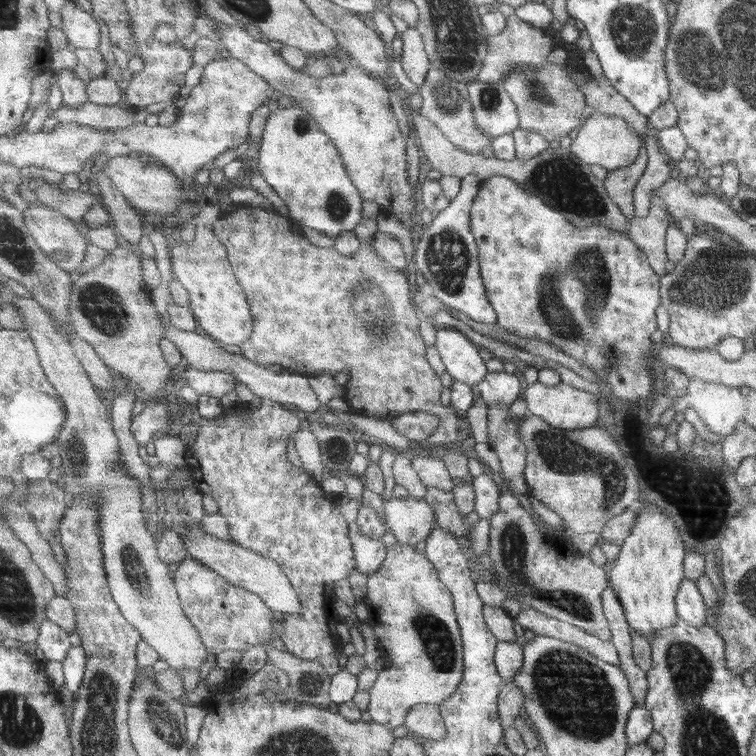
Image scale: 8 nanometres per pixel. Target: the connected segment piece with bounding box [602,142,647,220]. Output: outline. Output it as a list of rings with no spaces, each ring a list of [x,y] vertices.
[[[641,142],[634,162],[623,168],[607,171],[602,181],[606,195],[628,220],[633,217],[632,188],[645,170],[647,154],[644,145]]]

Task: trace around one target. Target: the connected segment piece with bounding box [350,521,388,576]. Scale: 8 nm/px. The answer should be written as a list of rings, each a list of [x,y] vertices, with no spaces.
[[[356,521],[350,523],[350,538],[356,552],[357,571],[366,576],[378,572],[388,557],[386,543],[364,535]]]

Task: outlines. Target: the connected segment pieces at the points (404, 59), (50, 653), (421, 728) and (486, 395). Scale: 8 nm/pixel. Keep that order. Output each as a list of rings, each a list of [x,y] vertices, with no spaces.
[[[409,27],[400,35],[403,46],[400,61],[404,72],[409,75],[409,80],[415,86],[422,88],[432,67],[431,59],[425,48],[423,35],[416,27]]]
[[[45,619],[40,626],[40,637],[37,640],[45,660],[63,662],[72,647],[69,642],[69,633],[56,622]]]
[[[421,703],[409,711],[408,720],[404,724],[411,733],[415,733],[419,740],[429,738],[443,740],[448,736],[444,718],[439,704]]]
[[[503,370],[489,373],[483,381],[476,384],[476,387],[487,409],[497,403],[507,409],[519,396],[519,390],[521,390],[521,384],[515,375]]]

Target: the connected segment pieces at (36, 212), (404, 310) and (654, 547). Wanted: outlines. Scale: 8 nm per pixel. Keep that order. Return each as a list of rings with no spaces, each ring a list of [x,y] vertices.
[[[37,202],[32,204],[27,210],[23,210],[24,221],[28,229],[32,232],[33,238],[53,262],[56,262],[63,270],[79,272],[85,254],[87,254],[87,244],[90,243],[84,237],[83,232],[79,230],[72,218],[65,216],[62,212],[52,209],[45,204]]]
[[[242,206],[235,212],[227,213],[217,219],[214,224],[214,231],[217,238],[222,244],[227,246],[229,250],[229,262],[233,262],[233,268],[237,278],[241,280],[241,284],[245,286],[245,292],[249,294],[249,304],[253,306],[254,334],[249,342],[245,342],[240,347],[241,355],[248,360],[255,362],[263,367],[268,365],[280,365],[282,371],[289,373],[301,374],[303,376],[313,377],[315,374],[337,374],[337,372],[348,372],[350,377],[346,383],[346,394],[342,396],[340,402],[343,405],[349,405],[351,410],[356,410],[360,415],[374,417],[383,420],[397,419],[405,412],[412,410],[425,410],[432,412],[435,416],[439,416],[441,425],[437,427],[437,431],[427,439],[427,446],[432,451],[442,451],[443,449],[453,449],[457,446],[457,440],[463,440],[469,432],[469,426],[465,424],[460,412],[453,406],[443,406],[441,404],[441,378],[436,370],[430,365],[427,358],[427,346],[421,338],[421,330],[419,330],[419,318],[411,300],[411,288],[407,282],[407,276],[403,274],[397,267],[383,260],[372,247],[372,242],[363,242],[362,247],[357,254],[353,256],[345,256],[340,253],[334,246],[319,247],[311,242],[303,235],[300,224],[296,224],[291,218],[272,210],[263,210],[261,207]]]
[[[645,503],[642,507],[636,505],[636,519],[631,525],[630,533],[623,539],[616,560],[608,565],[608,586],[615,593],[624,617],[629,627],[633,627],[649,642],[653,633],[660,628],[673,626],[679,617],[689,626],[700,627],[705,625],[705,603],[699,594],[695,583],[685,579],[682,570],[682,561],[685,556],[678,530],[673,521],[653,503]]]

